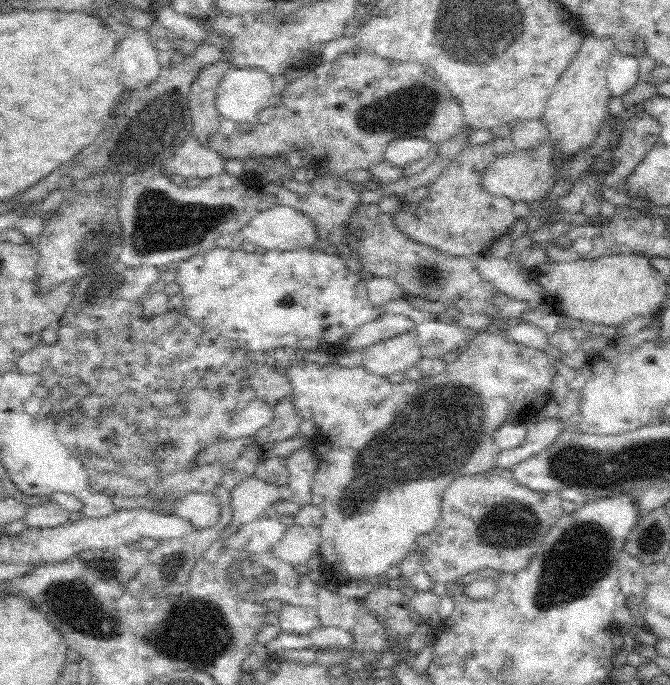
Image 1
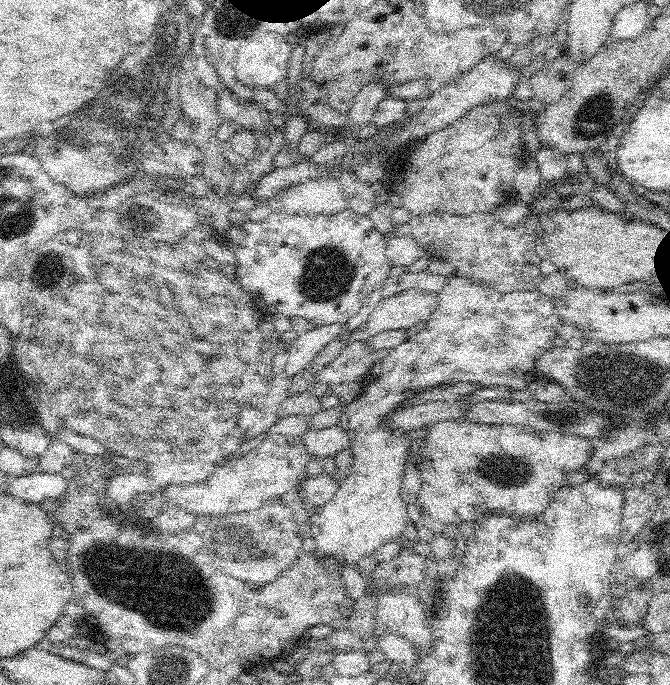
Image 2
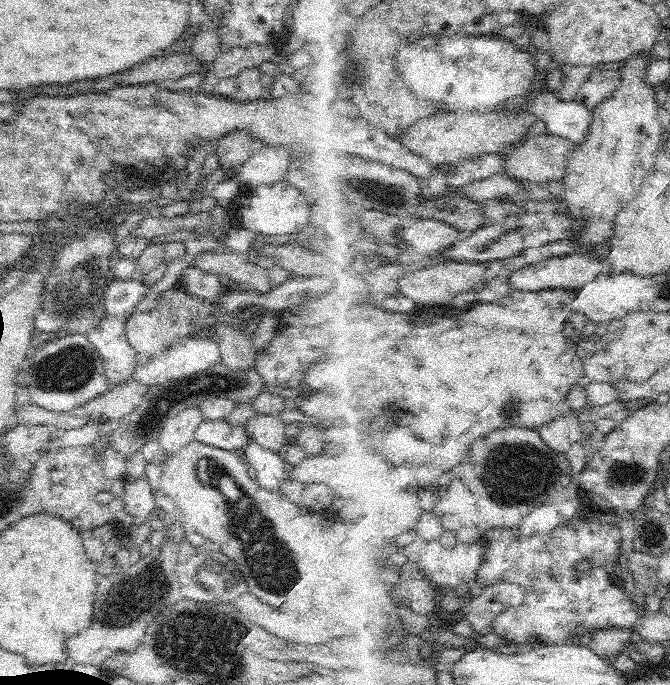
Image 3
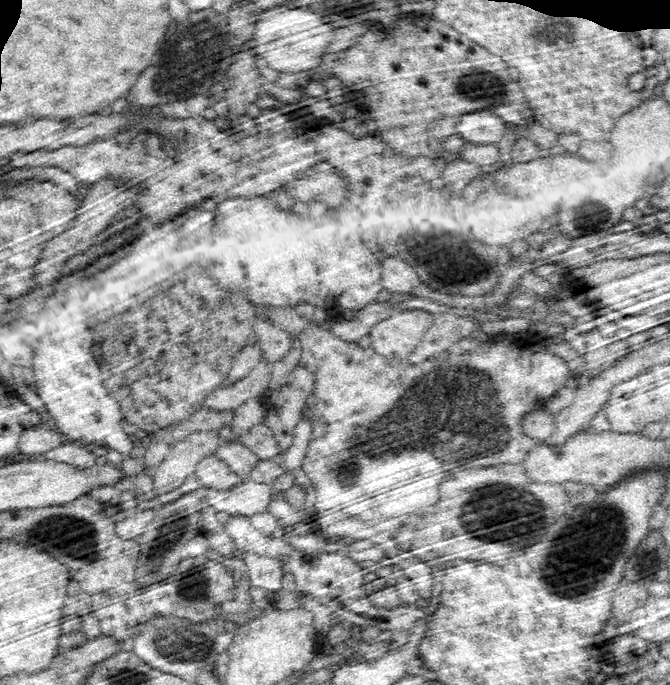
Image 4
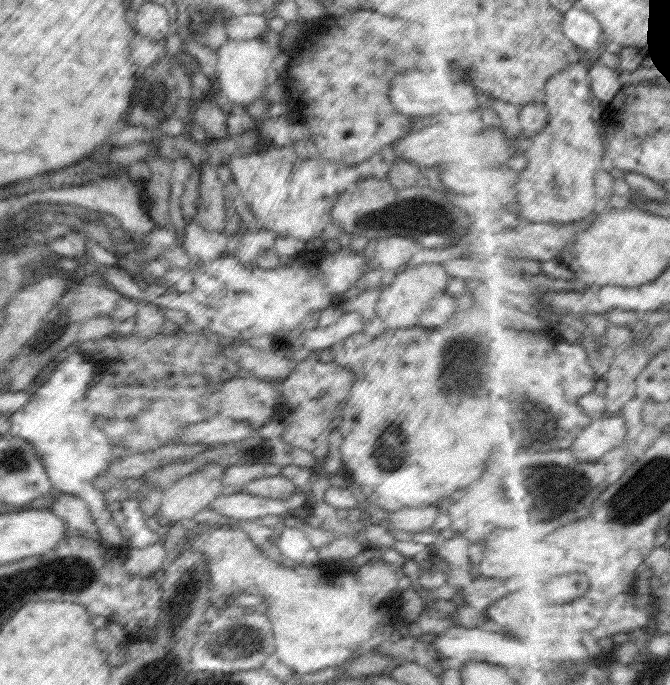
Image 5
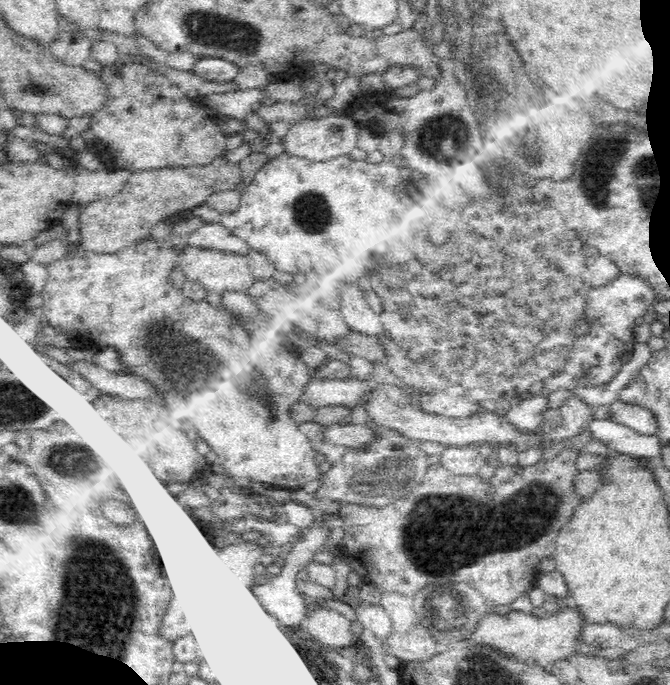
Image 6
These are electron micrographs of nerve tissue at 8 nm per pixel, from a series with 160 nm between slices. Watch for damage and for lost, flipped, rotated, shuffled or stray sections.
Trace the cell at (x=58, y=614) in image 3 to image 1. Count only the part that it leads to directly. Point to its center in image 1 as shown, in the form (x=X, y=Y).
(x=1, y=658)

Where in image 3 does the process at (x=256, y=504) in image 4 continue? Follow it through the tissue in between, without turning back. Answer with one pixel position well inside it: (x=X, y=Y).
(x=218, y=434)

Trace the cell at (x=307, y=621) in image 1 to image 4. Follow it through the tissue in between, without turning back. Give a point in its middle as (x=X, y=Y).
(x=268, y=575)

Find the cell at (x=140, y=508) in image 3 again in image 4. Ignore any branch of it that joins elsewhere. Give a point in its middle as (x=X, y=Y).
(x=127, y=525)

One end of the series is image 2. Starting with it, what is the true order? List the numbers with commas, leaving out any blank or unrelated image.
2, 6, 1, 4, 5, 3

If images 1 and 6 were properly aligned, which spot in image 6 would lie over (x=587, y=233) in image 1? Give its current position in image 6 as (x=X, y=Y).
(x=19, y=154)

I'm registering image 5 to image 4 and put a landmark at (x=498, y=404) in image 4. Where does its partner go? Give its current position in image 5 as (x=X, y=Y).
(x=531, y=385)

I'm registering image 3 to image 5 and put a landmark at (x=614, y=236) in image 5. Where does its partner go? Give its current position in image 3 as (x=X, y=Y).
(x=652, y=225)

